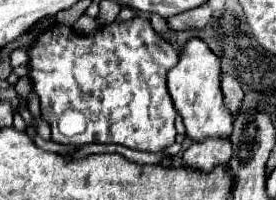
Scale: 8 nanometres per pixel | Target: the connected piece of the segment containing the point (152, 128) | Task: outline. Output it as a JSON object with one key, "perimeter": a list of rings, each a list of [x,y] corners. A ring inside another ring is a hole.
{"perimeter":[[[132,18],[128,22],[112,22],[106,24],[102,30],[98,30],[96,34],[78,34],[76,30],[72,30],[70,26],[64,24],[56,24],[54,28],[42,32],[32,46],[28,48],[28,78],[32,80],[32,90],[40,100],[40,114],[42,120],[46,120],[52,128],[52,141],[58,144],[68,144],[68,146],[82,146],[82,144],[90,144],[90,142],[100,142],[100,144],[122,144],[128,146],[132,150],[142,150],[142,152],[160,152],[164,146],[174,144],[176,138],[176,128],[174,128],[174,118],[176,118],[176,110],[172,104],[172,98],[168,94],[166,88],[166,74],[170,72],[170,68],[174,68],[178,64],[178,54],[172,48],[172,44],[168,44],[168,40],[164,40],[162,36],[158,36],[150,22],[146,18]]]}

